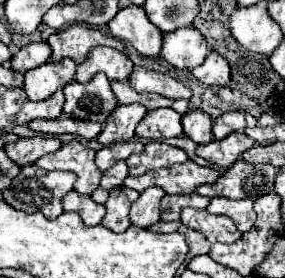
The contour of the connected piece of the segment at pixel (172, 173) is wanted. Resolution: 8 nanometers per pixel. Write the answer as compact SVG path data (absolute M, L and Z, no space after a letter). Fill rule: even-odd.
M188 161L188 163L176 165L176 167L162 167L156 171L148 171L146 175L140 175L140 177L128 177L124 181L124 185L138 193L156 185L172 195L176 195L176 193L186 195L186 193L192 193L198 185L216 183L218 177L220 177L220 173L216 169L202 167L202 165L196 165L194 161Z

